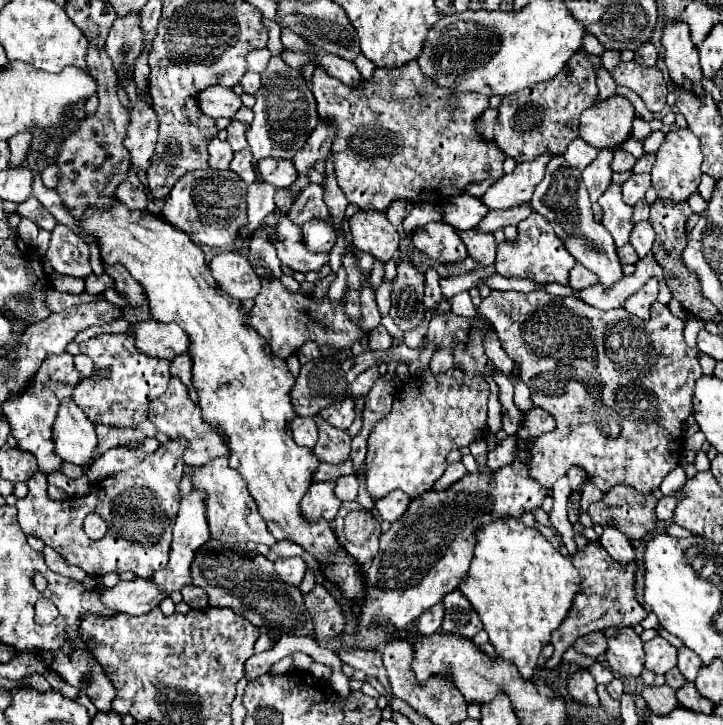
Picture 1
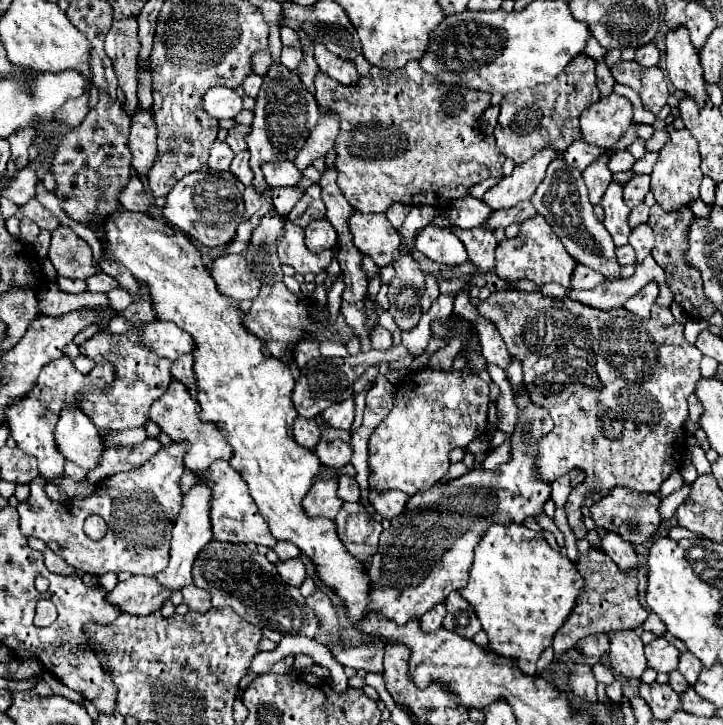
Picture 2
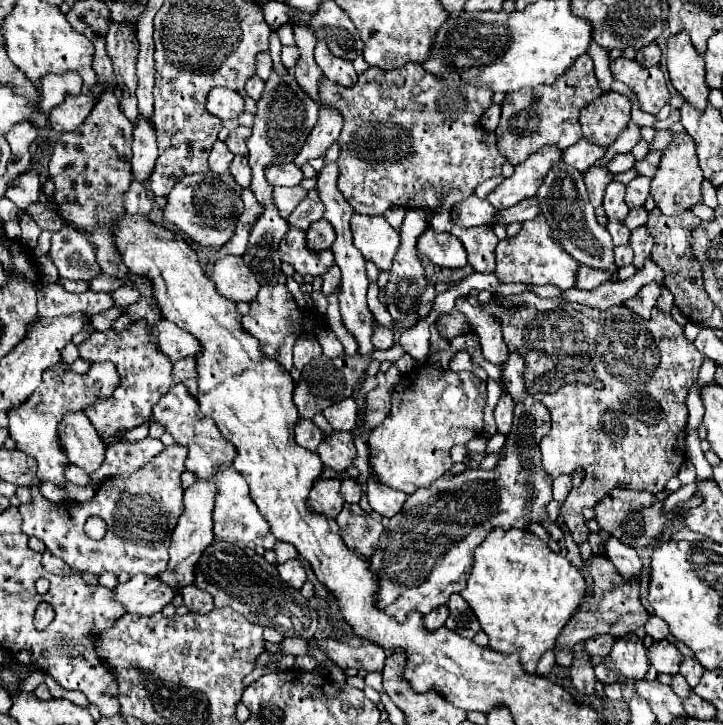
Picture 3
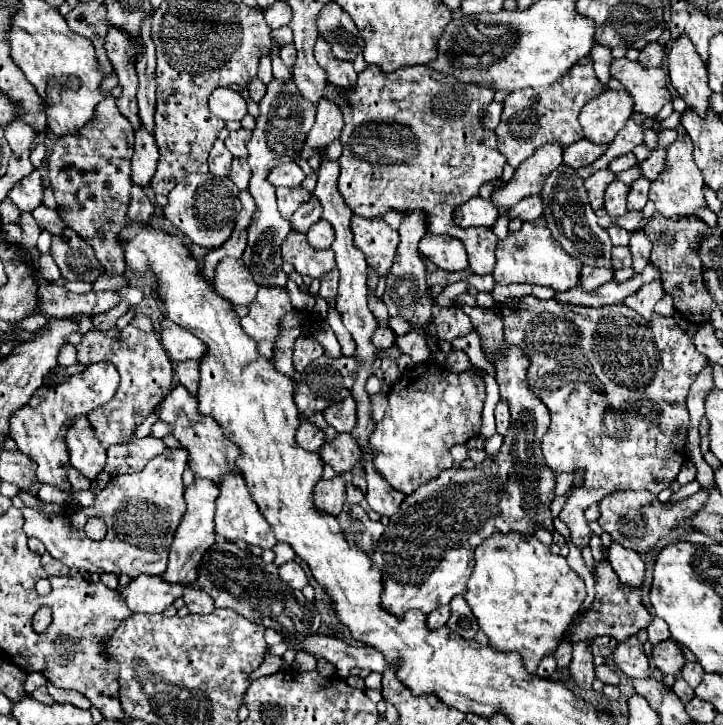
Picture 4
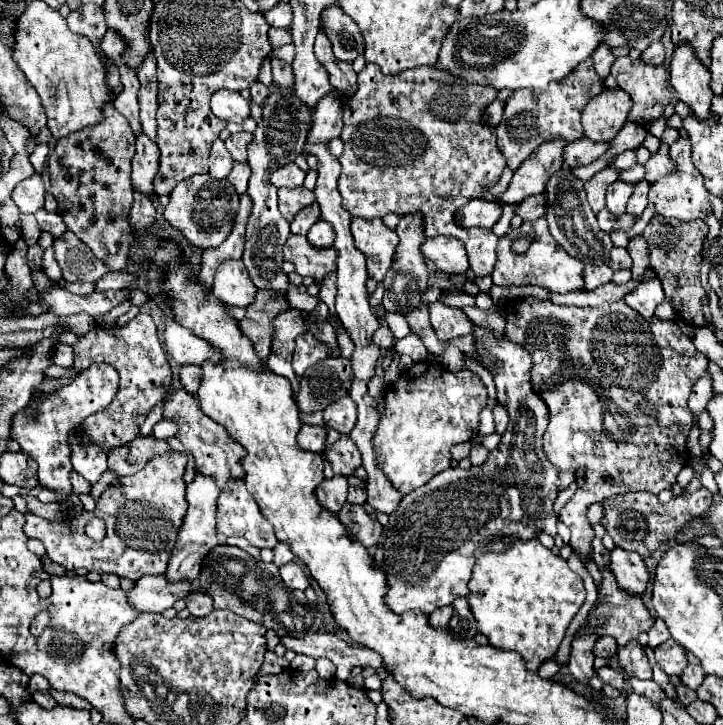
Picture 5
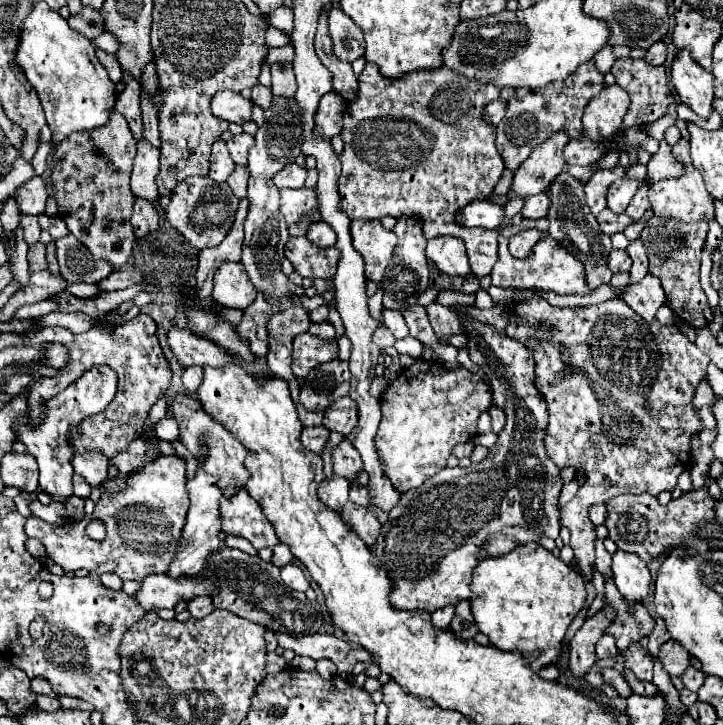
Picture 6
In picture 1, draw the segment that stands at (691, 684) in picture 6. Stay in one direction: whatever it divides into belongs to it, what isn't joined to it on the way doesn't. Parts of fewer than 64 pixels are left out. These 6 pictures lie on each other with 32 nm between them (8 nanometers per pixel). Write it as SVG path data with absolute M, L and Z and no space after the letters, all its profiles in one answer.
M680 648L678 650L678 670L684 674L686 680L696 680L696 674L700 670L700 658L696 656L696 652L692 652L690 648Z

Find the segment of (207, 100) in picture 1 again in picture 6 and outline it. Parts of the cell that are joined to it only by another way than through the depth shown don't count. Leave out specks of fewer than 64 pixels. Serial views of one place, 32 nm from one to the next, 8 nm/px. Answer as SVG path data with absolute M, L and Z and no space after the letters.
M220 90L212 98L214 116L236 124L244 124L246 120L250 120L252 106L254 104L250 100L242 98L238 92L232 92L232 90Z

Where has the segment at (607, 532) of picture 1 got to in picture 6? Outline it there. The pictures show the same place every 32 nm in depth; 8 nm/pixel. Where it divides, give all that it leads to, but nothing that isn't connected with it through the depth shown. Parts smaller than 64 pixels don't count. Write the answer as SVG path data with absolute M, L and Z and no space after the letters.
M616 550L612 554L612 574L618 590L628 602L640 602L648 596L650 572L640 556Z

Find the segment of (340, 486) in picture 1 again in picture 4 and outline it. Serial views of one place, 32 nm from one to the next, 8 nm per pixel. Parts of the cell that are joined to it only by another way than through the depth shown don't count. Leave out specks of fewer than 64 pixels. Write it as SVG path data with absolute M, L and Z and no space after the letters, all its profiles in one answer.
M346 482L346 500L348 500L348 504L360 504L362 498L364 498L362 490L358 486L354 486L352 482Z

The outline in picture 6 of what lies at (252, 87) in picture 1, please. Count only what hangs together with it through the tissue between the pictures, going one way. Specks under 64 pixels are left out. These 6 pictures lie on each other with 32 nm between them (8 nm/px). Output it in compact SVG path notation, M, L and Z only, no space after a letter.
M256 84L252 88L252 102L256 106L262 106L262 108L270 108L270 102L272 102L272 92L270 88L262 86L262 84Z

